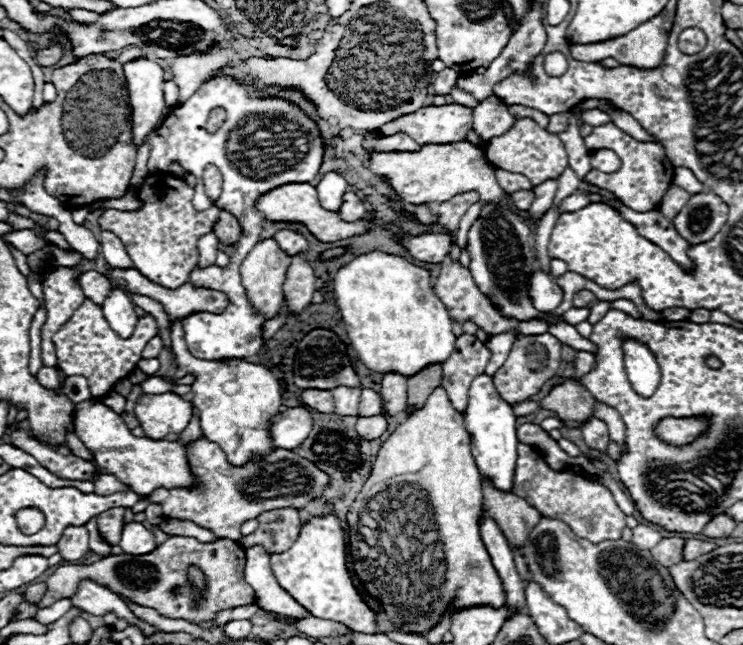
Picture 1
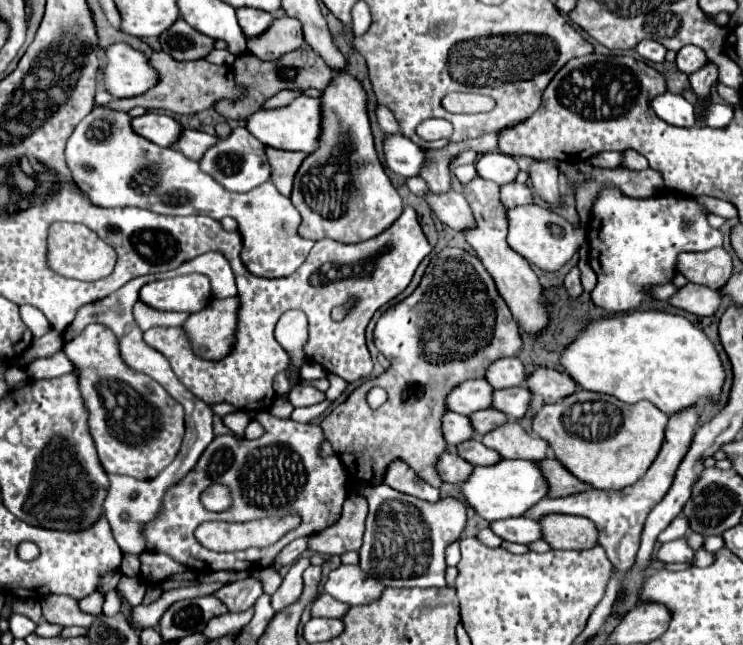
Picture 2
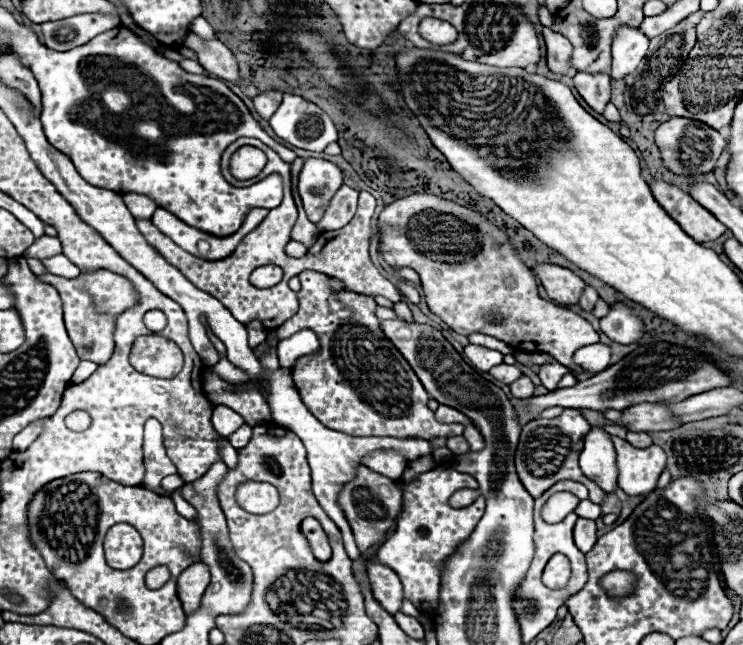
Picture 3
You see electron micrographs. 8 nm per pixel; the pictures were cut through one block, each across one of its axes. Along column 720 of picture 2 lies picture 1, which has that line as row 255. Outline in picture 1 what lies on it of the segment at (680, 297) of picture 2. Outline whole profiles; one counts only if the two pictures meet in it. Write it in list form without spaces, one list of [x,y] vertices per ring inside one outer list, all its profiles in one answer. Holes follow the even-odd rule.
[[[302,254],[292,256],[290,268],[286,270],[286,280],[282,284],[290,314],[300,314],[312,304],[312,294],[316,290],[314,280],[314,268],[310,266],[310,262]]]

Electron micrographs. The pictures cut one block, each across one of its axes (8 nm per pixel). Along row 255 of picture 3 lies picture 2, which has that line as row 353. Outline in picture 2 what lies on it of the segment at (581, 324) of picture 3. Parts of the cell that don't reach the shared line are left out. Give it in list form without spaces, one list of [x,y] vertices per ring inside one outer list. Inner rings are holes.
[[[450,246],[442,248],[440,252],[432,256],[418,288],[406,300],[390,306],[378,318],[378,324],[374,328],[374,344],[390,360],[390,368],[378,378],[366,380],[358,388],[354,388],[352,394],[344,402],[340,402],[320,424],[326,440],[332,444],[336,456],[340,458],[348,474],[348,484],[346,484],[348,496],[344,500],[344,510],[340,520],[328,530],[308,536],[308,550],[322,556],[342,556],[346,552],[360,550],[368,506],[366,506],[366,498],[356,490],[356,486],[384,484],[384,474],[394,460],[406,462],[416,472],[416,476],[428,482],[430,486],[438,488],[442,484],[440,476],[434,470],[434,464],[438,454],[448,450],[440,430],[440,418],[446,412],[444,398],[448,396],[448,390],[452,390],[464,380],[484,378],[484,370],[494,360],[516,356],[518,350],[522,348],[518,322],[512,318],[506,302],[498,294],[492,276],[484,270],[484,266],[478,262],[476,256],[468,254],[462,248],[450,248]],[[374,386],[380,386],[388,392],[386,404],[382,404],[376,410],[372,410],[366,402],[366,394]]]

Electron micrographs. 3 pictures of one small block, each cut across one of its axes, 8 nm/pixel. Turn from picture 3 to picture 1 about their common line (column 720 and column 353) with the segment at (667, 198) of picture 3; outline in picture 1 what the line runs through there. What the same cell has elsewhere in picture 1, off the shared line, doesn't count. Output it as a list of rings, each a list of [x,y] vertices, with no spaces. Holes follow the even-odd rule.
[[[300,182],[300,184],[282,184],[266,194],[262,194],[256,202],[256,210],[266,218],[266,220],[272,220],[272,222],[296,222],[296,224],[304,224],[310,234],[320,240],[320,242],[338,242],[338,240],[344,240],[344,238],[350,238],[350,236],[356,236],[360,232],[366,230],[368,222],[366,220],[360,220],[360,222],[354,222],[354,224],[346,224],[340,220],[338,214],[332,214],[332,212],[326,212],[320,202],[318,202],[318,192],[312,184],[308,182]]]

